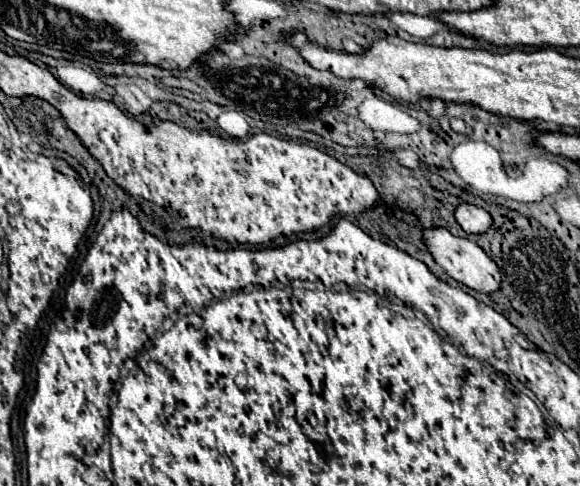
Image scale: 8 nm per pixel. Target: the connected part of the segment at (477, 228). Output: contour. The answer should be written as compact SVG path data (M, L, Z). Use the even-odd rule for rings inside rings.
M460 204L454 212L454 218L466 234L482 234L492 226L492 216L484 208L472 204Z

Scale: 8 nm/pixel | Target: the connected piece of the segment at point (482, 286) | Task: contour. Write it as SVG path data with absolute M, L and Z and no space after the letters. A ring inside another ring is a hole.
M432 228L432 230L424 230L424 242L430 250L430 254L434 256L434 260L446 270L448 276L452 276L454 280L466 284L468 288L480 290L480 292L496 292L500 290L500 272L496 270L498 266L492 262L492 258L472 240L466 238L456 238L452 236L446 228Z

